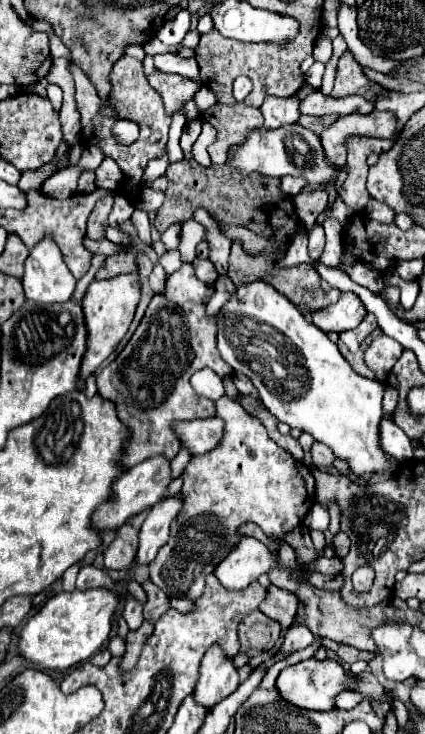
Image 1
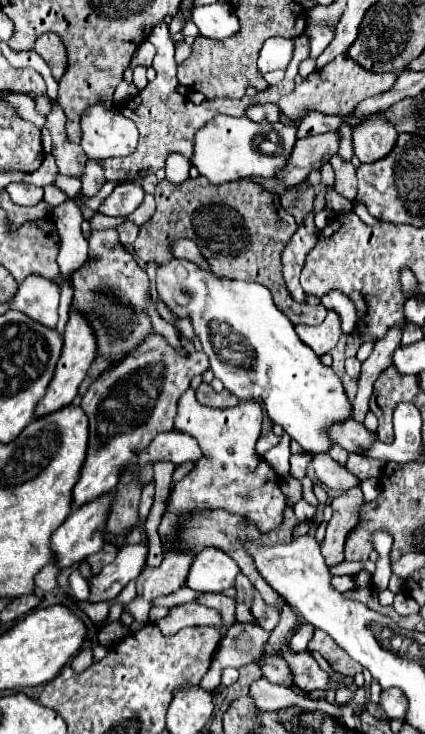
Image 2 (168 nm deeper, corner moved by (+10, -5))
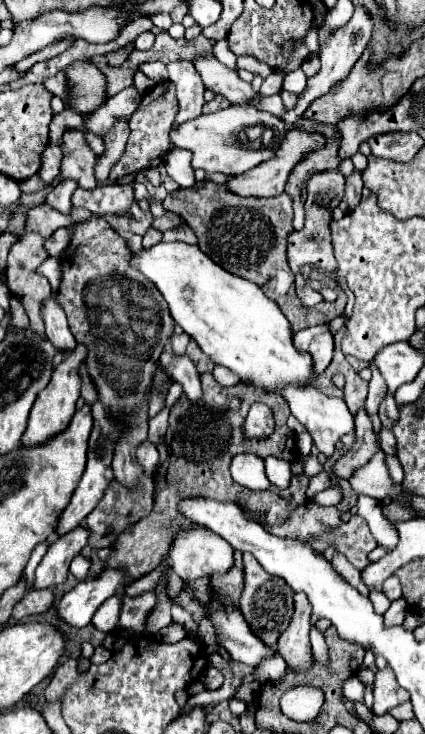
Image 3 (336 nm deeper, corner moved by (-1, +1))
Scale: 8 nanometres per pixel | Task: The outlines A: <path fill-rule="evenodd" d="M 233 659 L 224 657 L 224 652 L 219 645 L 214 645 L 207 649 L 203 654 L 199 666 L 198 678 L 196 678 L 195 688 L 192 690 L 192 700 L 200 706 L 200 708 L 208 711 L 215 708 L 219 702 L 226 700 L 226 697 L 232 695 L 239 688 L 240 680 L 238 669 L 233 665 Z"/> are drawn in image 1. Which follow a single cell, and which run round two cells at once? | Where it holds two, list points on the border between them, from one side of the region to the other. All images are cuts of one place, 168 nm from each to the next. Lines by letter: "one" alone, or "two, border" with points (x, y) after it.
A: one

